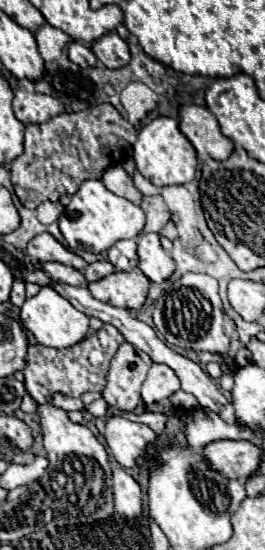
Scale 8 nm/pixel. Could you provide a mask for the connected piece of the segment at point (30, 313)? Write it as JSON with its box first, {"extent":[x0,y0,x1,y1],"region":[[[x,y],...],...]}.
{"extent":[20,288,90,348],"region":[[[40,288],[40,292],[34,298],[28,298],[20,310],[22,310],[20,320],[22,320],[24,328],[30,330],[42,346],[52,346],[52,348],[74,346],[86,336],[86,332],[90,328],[88,316],[82,314],[80,310],[76,310],[66,298],[62,298],[58,292],[54,292],[50,288]]]}

